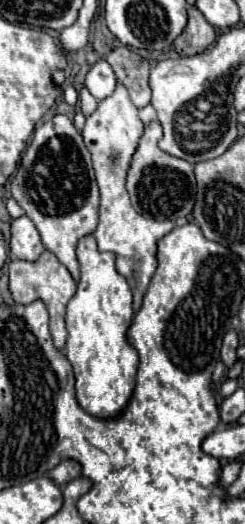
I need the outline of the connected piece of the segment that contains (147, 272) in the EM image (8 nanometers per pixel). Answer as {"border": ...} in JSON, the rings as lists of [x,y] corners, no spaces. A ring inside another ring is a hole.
{"border":[[[122,84],[116,86],[116,92],[112,96],[98,102],[96,112],[92,112],[86,118],[86,124],[82,130],[84,144],[92,154],[96,180],[100,188],[100,210],[98,210],[98,226],[94,230],[94,238],[98,242],[98,250],[110,250],[116,254],[116,268],[122,276],[126,276],[132,288],[136,310],[140,308],[142,296],[156,270],[156,242],[174,228],[172,222],[160,224],[156,220],[142,218],[132,208],[128,192],[124,188],[126,170],[128,170],[130,158],[136,150],[142,130],[144,130],[144,124],[138,118],[138,108],[132,104]]]}

